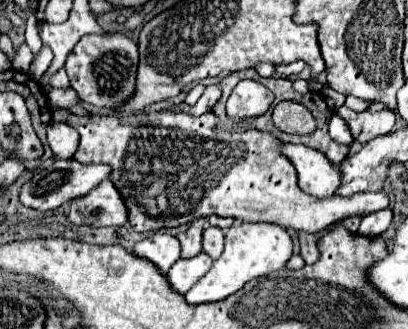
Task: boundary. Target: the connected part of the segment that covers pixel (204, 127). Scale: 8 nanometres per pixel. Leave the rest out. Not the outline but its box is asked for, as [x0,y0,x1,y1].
[66,110,388,232]

